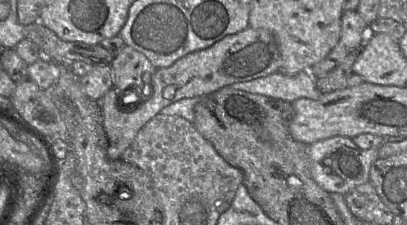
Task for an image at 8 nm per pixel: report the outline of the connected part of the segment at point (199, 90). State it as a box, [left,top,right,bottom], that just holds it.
[100,27,280,160]

